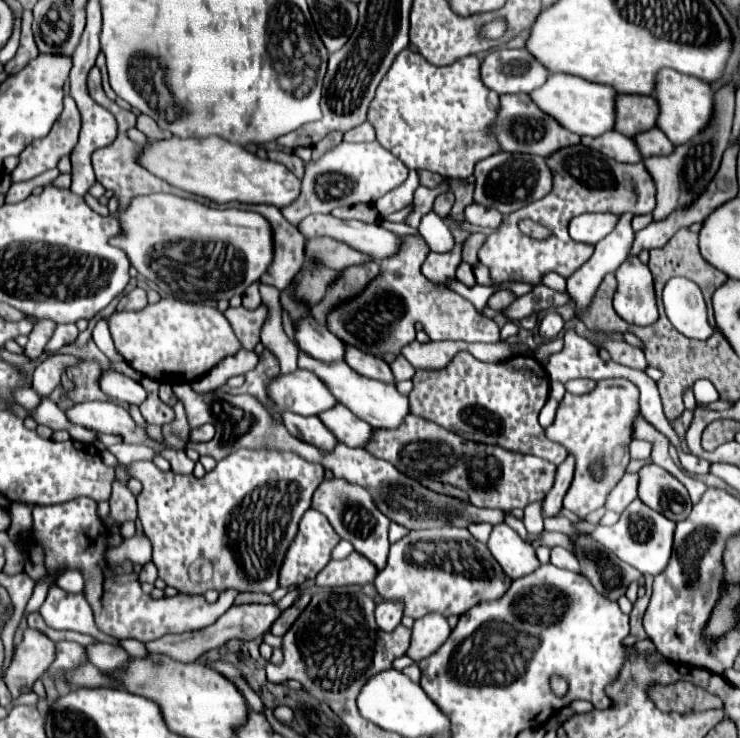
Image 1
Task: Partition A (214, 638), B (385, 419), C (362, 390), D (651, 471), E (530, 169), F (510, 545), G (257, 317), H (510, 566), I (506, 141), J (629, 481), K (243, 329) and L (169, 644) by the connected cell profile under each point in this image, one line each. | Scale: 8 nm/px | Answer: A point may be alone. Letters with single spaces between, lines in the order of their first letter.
A L
B C
D
E
F H
G K
I
J

